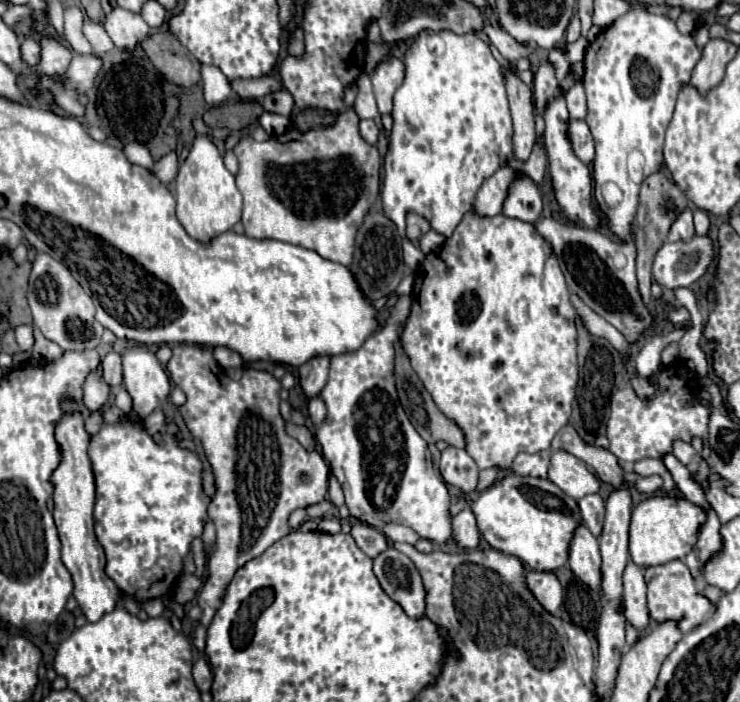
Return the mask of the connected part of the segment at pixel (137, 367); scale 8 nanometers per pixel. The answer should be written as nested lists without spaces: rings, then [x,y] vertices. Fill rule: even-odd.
[[[131,346],[123,354],[123,384],[133,398],[133,410],[139,416],[151,414],[161,406],[171,390],[169,376],[147,346]]]

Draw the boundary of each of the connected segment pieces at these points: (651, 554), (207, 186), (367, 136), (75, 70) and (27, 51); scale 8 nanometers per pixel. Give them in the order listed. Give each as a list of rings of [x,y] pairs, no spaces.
[[[651,496],[639,502],[633,512],[629,527],[629,554],[631,560],[641,566],[659,566],[671,560],[683,560],[689,550],[697,542],[697,534],[701,524],[705,522],[705,514],[699,506],[693,506],[685,498],[673,496]]]
[[[197,136],[193,140],[189,156],[179,166],[175,184],[177,184],[177,220],[191,238],[207,242],[217,234],[231,230],[241,220],[241,192],[235,184],[235,176],[225,168],[223,154],[209,138]]]
[[[361,120],[361,124],[359,124],[359,132],[361,132],[361,136],[363,136],[365,142],[369,142],[369,144],[377,144],[379,128],[377,128],[377,124],[375,124],[373,120]]]
[[[97,54],[75,56],[73,62],[69,64],[69,82],[73,82],[77,90],[89,90],[95,84],[101,68],[103,60]]]
[[[21,38],[21,54],[23,54],[23,60],[29,64],[29,66],[37,66],[39,60],[41,60],[41,46],[37,40],[33,38]]]

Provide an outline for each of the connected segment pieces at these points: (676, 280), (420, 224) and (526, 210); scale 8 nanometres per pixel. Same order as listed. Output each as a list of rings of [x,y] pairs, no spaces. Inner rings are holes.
[[[693,236],[689,242],[665,242],[655,254],[653,278],[665,288],[691,286],[707,274],[715,260],[715,244],[709,236]]]
[[[407,214],[407,236],[409,236],[409,240],[413,244],[417,244],[419,238],[423,234],[427,234],[429,230],[431,230],[431,226],[429,226],[429,222],[423,216],[419,216],[419,214]]]
[[[519,172],[509,186],[509,194],[503,204],[503,214],[523,222],[535,222],[541,216],[541,194],[531,176]]]

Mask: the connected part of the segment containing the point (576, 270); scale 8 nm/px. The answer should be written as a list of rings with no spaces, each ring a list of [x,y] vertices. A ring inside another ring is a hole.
[[[539,218],[535,230],[553,246],[555,256],[559,258],[561,270],[565,274],[567,286],[575,292],[589,308],[601,314],[609,324],[613,324],[629,342],[637,340],[637,336],[651,328],[651,314],[641,302],[635,278],[635,256],[637,248],[635,234],[630,242],[611,240],[609,236],[581,228],[575,224],[559,224],[553,218]]]

